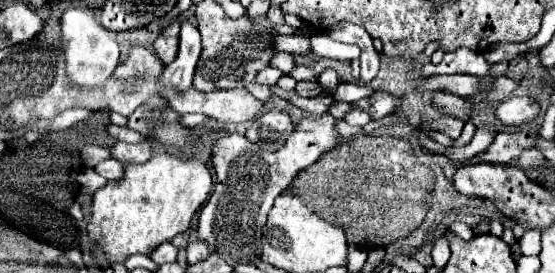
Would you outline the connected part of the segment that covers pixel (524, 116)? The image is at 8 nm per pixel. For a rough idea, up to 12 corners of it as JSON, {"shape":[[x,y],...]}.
{"shape":[[531,96],[511,98],[497,108],[507,126],[521,126],[539,116]]}

